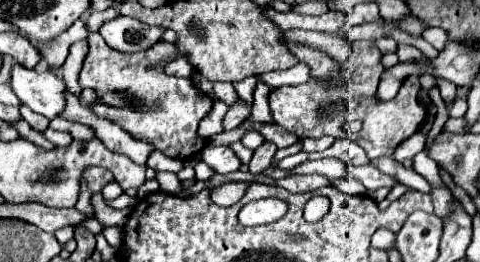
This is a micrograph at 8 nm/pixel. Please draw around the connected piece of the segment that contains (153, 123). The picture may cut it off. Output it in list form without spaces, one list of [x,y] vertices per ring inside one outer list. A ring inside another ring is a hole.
[[[91,33],[87,37],[89,51],[83,61],[83,69],[79,75],[81,87],[91,87],[97,91],[97,97],[101,97],[107,91],[127,91],[135,99],[143,103],[143,109],[117,109],[107,105],[93,105],[91,109],[95,115],[109,119],[113,123],[119,123],[127,133],[131,133],[135,139],[145,139],[155,149],[163,151],[167,157],[175,159],[191,159],[201,153],[205,147],[205,139],[197,135],[199,121],[211,111],[213,101],[203,95],[191,79],[179,79],[169,77],[163,73],[163,65],[169,63],[169,59],[175,57],[177,49],[173,43],[155,43],[153,49],[137,51],[137,53],[121,53],[111,49],[99,33]],[[147,65],[157,65],[155,69],[147,69]],[[197,145],[197,149],[193,149]]]

